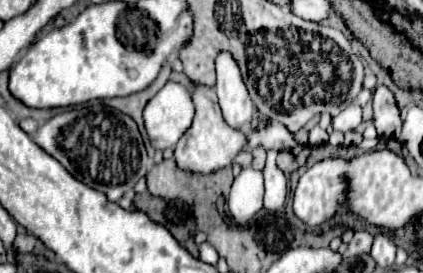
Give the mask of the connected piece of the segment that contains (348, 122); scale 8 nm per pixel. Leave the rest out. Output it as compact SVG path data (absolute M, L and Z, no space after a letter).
M357 104L347 106L339 116L333 118L333 128L339 132L355 130L361 124L361 108Z

